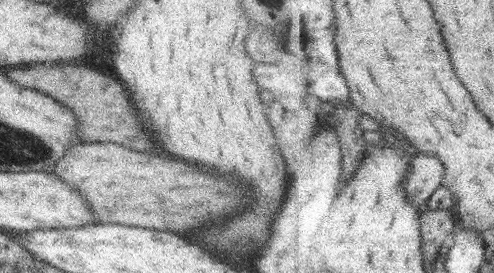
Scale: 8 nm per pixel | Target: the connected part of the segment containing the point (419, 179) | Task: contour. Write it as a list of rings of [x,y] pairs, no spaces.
[[[418,151],[411,158],[405,179],[407,200],[414,206],[420,207],[428,203],[434,192],[441,186],[445,169],[444,164],[433,153]]]

